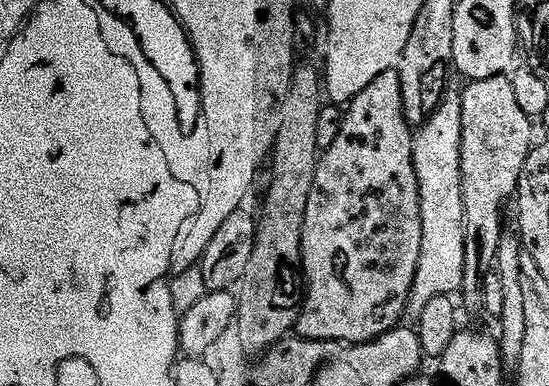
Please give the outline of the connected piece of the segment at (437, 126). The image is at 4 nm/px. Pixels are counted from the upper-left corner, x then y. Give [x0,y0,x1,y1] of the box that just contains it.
[407,94,466,316]

